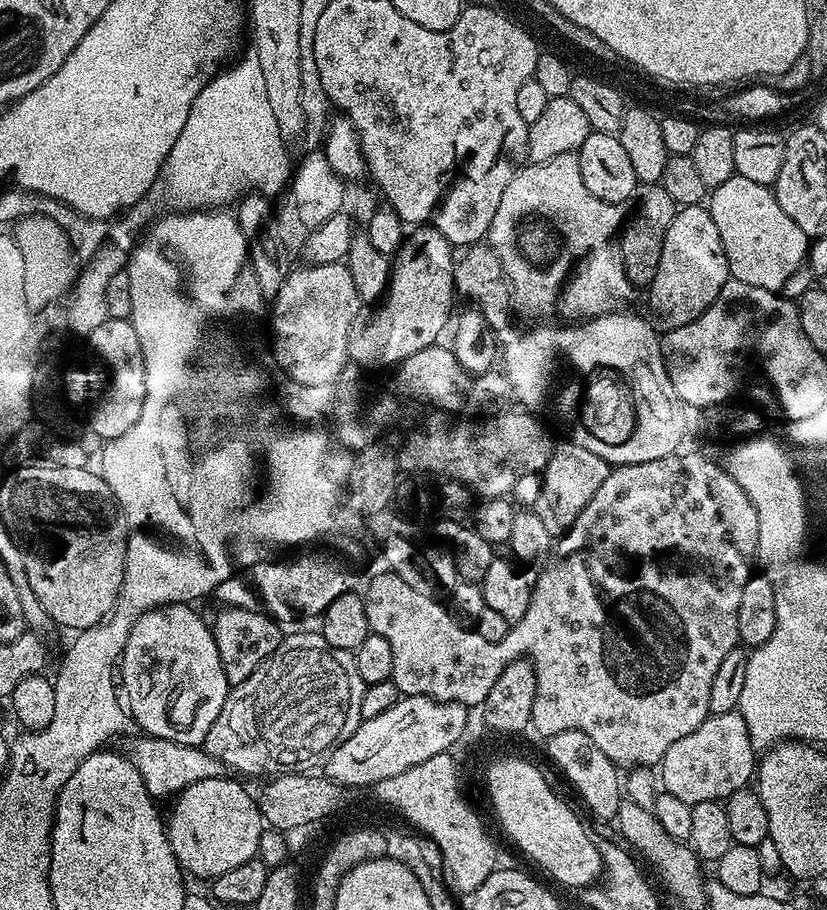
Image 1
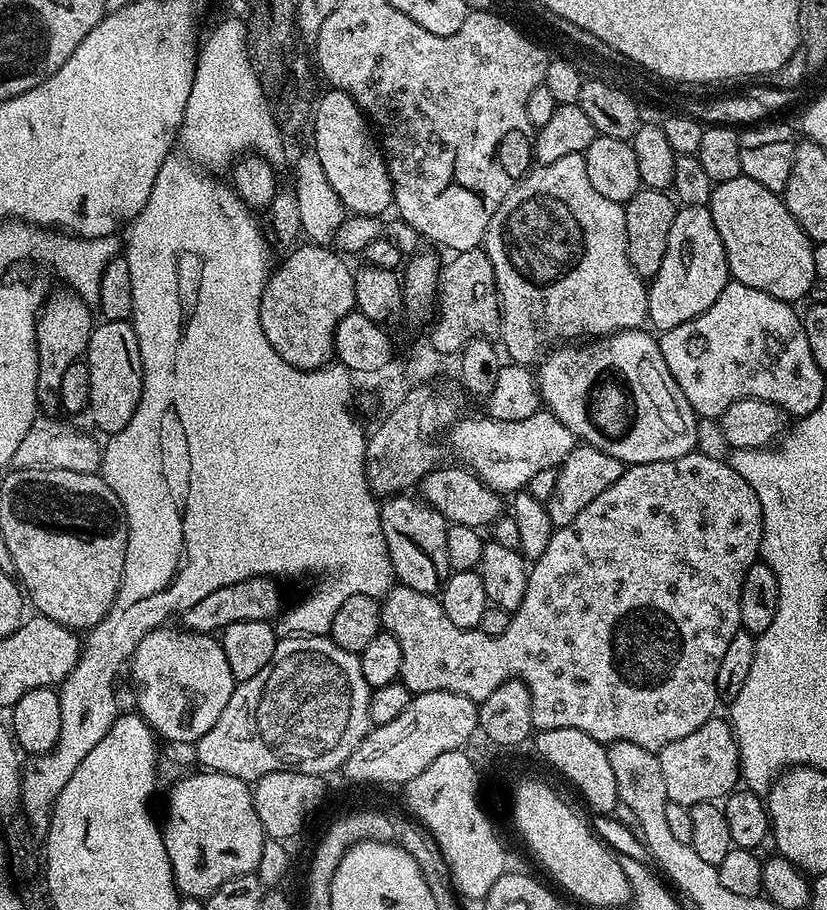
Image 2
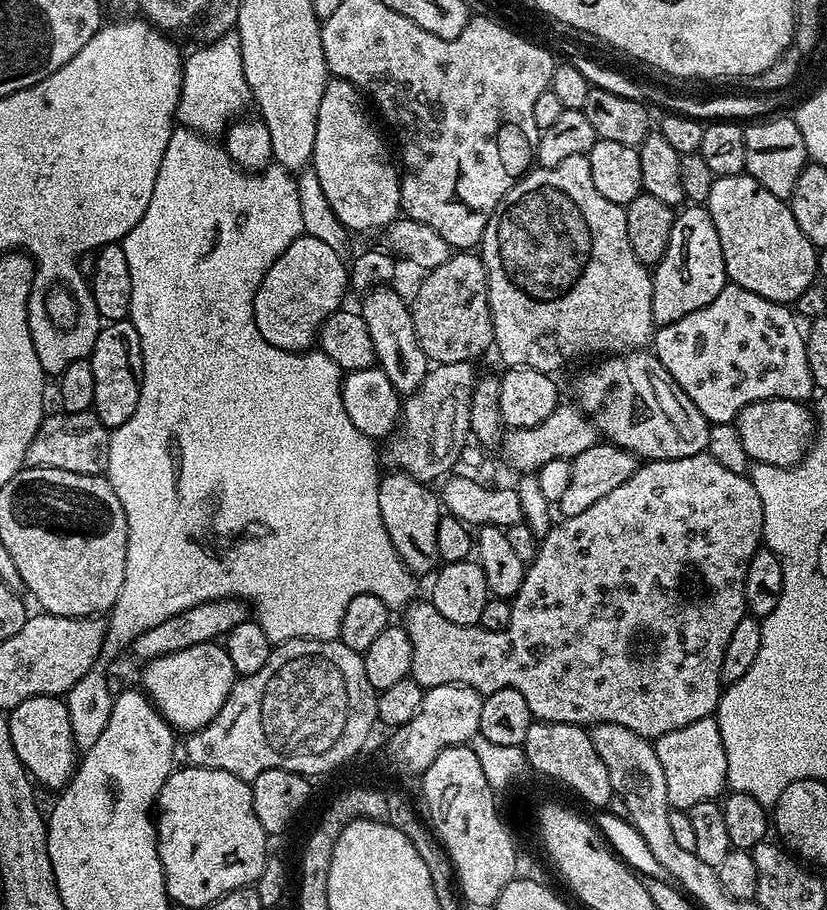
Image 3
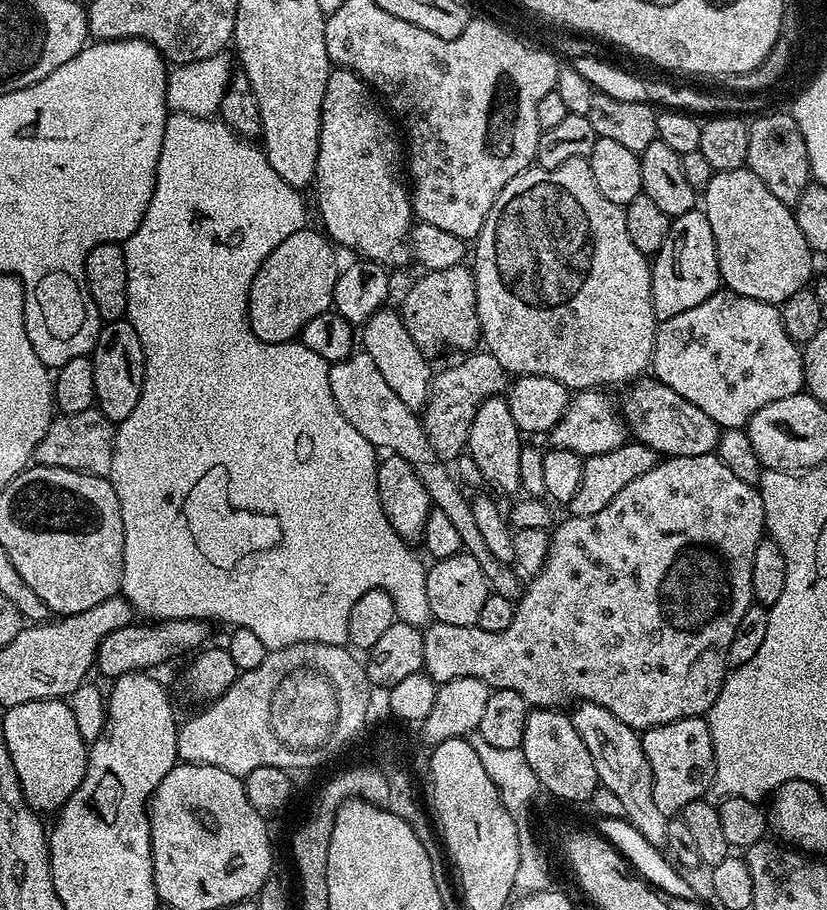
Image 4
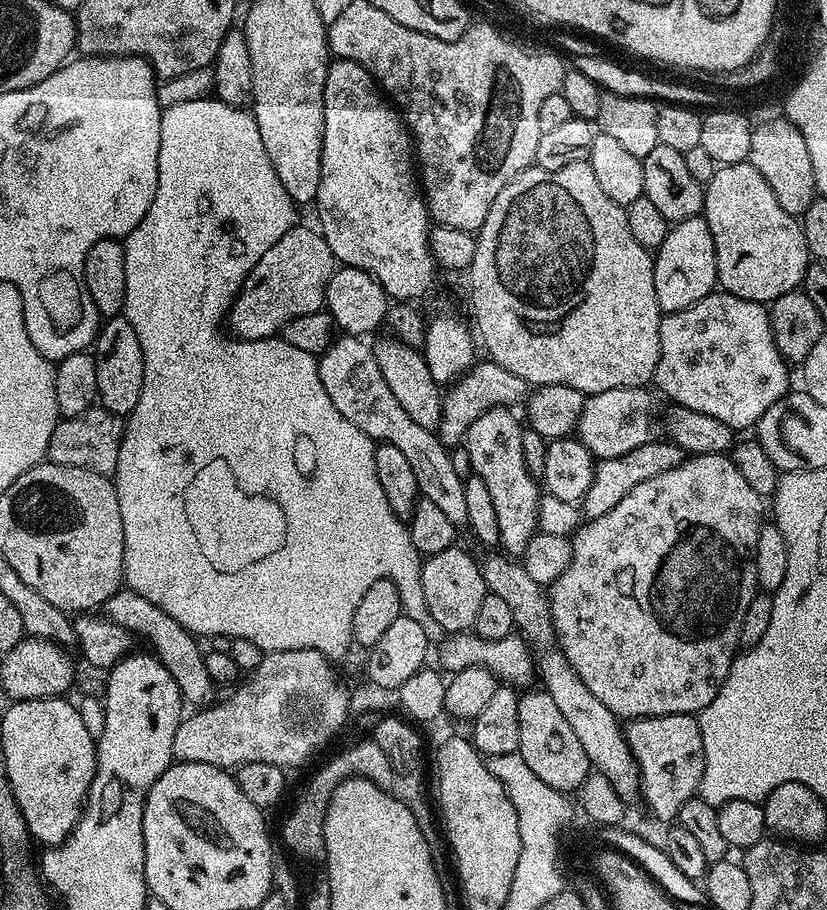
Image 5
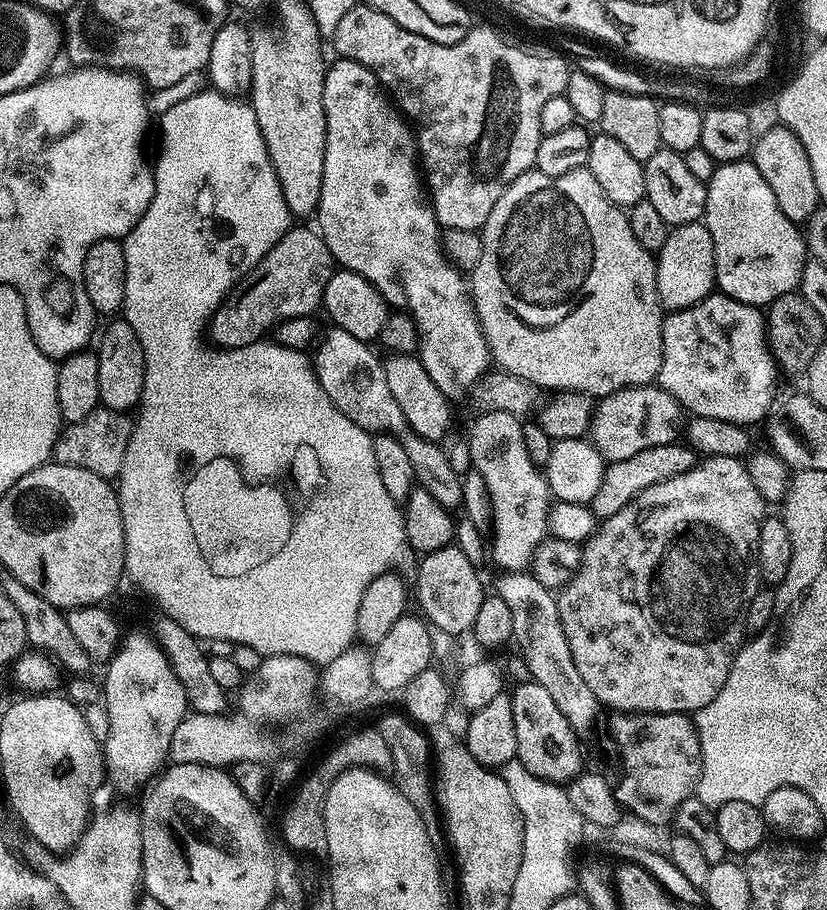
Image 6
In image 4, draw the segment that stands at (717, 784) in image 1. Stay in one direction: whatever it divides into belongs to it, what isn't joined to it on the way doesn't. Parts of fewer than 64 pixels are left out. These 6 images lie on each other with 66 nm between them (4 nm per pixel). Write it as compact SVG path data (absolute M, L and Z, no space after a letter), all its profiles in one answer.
M691 716L645 728L640 741L654 778L654 800L664 816L672 818L683 813L685 806L701 799L707 793L704 791L713 787L716 778L714 742L704 716Z

